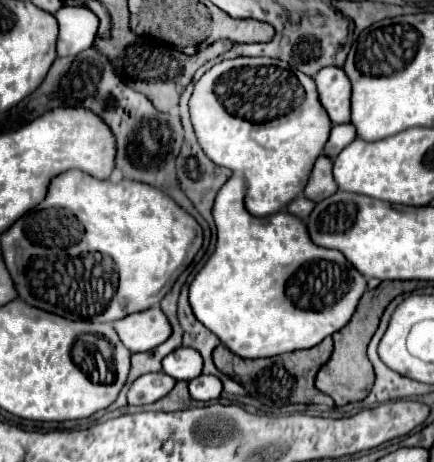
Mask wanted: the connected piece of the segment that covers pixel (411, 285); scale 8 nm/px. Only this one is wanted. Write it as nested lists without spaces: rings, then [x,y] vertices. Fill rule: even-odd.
[[[382,281],[376,289],[366,291],[362,295],[362,299],[358,303],[358,309],[352,315],[350,323],[332,335],[332,339],[334,339],[334,353],[322,365],[322,369],[316,373],[316,387],[322,393],[330,395],[336,401],[338,407],[346,405],[346,403],[352,403],[352,401],[362,401],[364,397],[368,397],[370,387],[374,383],[374,369],[372,369],[372,363],[368,361],[366,347],[368,347],[372,335],[378,329],[378,323],[380,323],[380,317],[382,317],[386,305],[396,295],[406,293],[406,291],[414,291],[414,289],[416,289],[416,281]]]

